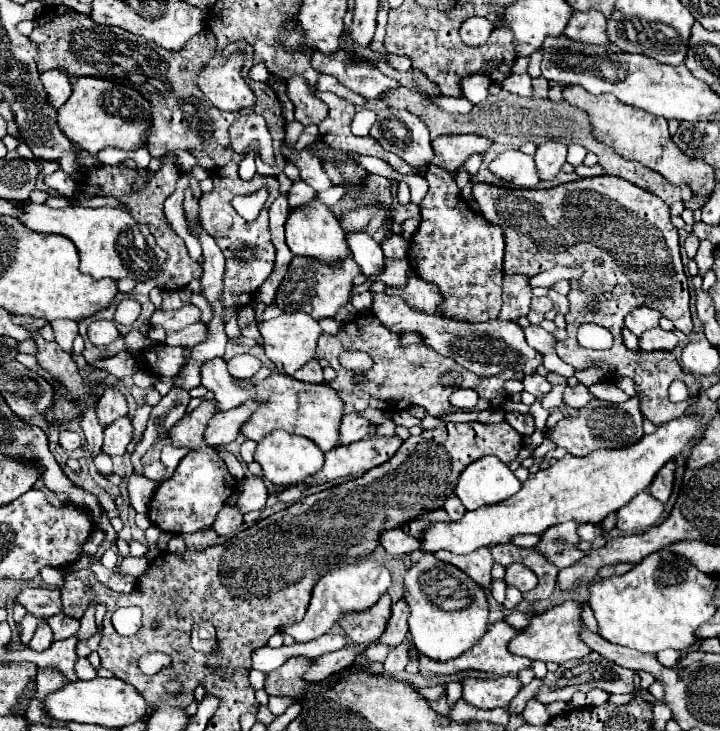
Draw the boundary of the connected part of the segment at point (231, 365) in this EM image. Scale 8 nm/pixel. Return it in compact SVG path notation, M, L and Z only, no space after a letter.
M236 355L228 361L228 371L232 377L252 377L262 369L262 361L252 355Z

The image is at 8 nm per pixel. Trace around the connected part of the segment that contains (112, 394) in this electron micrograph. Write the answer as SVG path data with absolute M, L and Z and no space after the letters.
M106 387L102 397L98 399L96 413L98 413L98 421L102 427L106 427L108 423L112 423L118 417L124 417L128 413L128 403L126 403L124 393L118 389Z

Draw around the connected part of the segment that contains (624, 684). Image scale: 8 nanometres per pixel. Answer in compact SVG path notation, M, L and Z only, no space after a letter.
M592 651L588 657L568 661L564 665L560 665L554 673L548 673L544 677L544 683L542 683L536 699L544 705L554 703L554 701L570 701L576 691L588 693L596 687L606 693L630 693L630 691L634 691L634 671L628 671L616 663L608 663L608 659L604 659L602 655L596 655Z

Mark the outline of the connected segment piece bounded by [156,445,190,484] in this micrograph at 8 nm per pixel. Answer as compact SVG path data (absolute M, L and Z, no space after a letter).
M163 445L161 449L160 459L166 465L166 475L156 484L162 483L162 481L168 480L176 470L179 461L189 452L186 448L176 448L172 445Z

